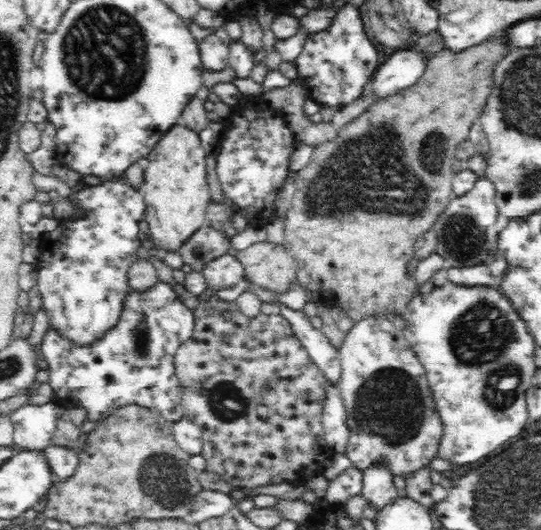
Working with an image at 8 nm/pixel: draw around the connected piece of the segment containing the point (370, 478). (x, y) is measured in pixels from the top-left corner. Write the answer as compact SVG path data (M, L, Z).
M376 464L372 469L363 471L362 498L376 510L383 509L398 497L397 488L393 483L394 476L385 466Z

